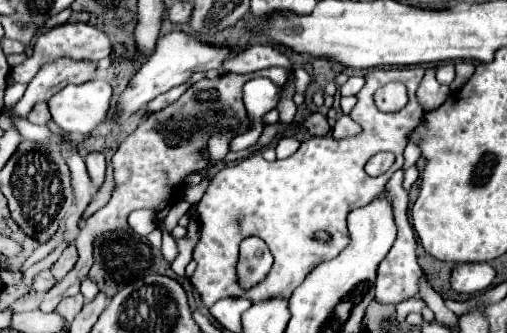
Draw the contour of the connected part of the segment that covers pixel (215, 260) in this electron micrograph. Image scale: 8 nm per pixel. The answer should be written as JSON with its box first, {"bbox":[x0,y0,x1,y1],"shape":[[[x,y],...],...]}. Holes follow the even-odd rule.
{"bbox":[189,66,425,308],"shape":[[[415,66],[415,68],[391,68],[391,70],[383,70],[383,68],[375,68],[375,70],[369,70],[365,74],[365,86],[359,90],[357,94],[357,104],[351,112],[351,118],[361,126],[361,132],[355,134],[355,136],[349,136],[349,138],[343,138],[343,140],[333,140],[329,136],[321,136],[321,138],[309,138],[309,140],[303,140],[301,142],[301,148],[285,158],[285,160],[275,160],[275,162],[267,162],[261,152],[255,152],[253,156],[237,162],[237,164],[231,164],[231,166],[225,166],[221,168],[213,178],[211,178],[211,184],[205,192],[205,196],[201,198],[199,202],[199,226],[201,226],[201,238],[193,250],[193,260],[197,262],[197,270],[193,272],[193,276],[189,278],[193,288],[199,292],[203,304],[207,308],[211,308],[217,300],[221,298],[247,298],[251,300],[253,304],[257,302],[263,302],[263,300],[271,300],[271,298],[291,298],[293,290],[307,278],[307,274],[323,260],[331,260],[339,254],[339,250],[343,250],[343,246],[347,244],[349,240],[349,234],[347,234],[347,214],[359,206],[365,206],[367,202],[371,202],[387,184],[387,180],[391,178],[391,174],[395,170],[399,170],[403,166],[403,150],[409,142],[409,136],[411,136],[411,130],[415,130],[421,120],[423,120],[423,108],[419,106],[419,102],[415,100],[415,90],[423,78],[425,70],[421,66]],[[389,82],[401,82],[407,86],[407,92],[409,92],[409,102],[403,110],[395,112],[395,114],[385,114],[381,110],[377,110],[375,102],[373,102],[373,94],[383,86],[383,84],[389,84]],[[379,152],[393,152],[395,154],[395,162],[393,166],[383,174],[383,176],[377,176],[377,178],[371,178],[369,174],[365,174],[363,166],[367,164],[367,160]],[[315,232],[327,232],[331,236],[331,240],[323,242],[323,240],[315,240]],[[247,236],[257,236],[261,238],[275,262],[273,262],[273,268],[269,272],[269,276],[255,288],[251,290],[241,290],[237,286],[236,265],[239,257],[239,244],[243,238]]]}

